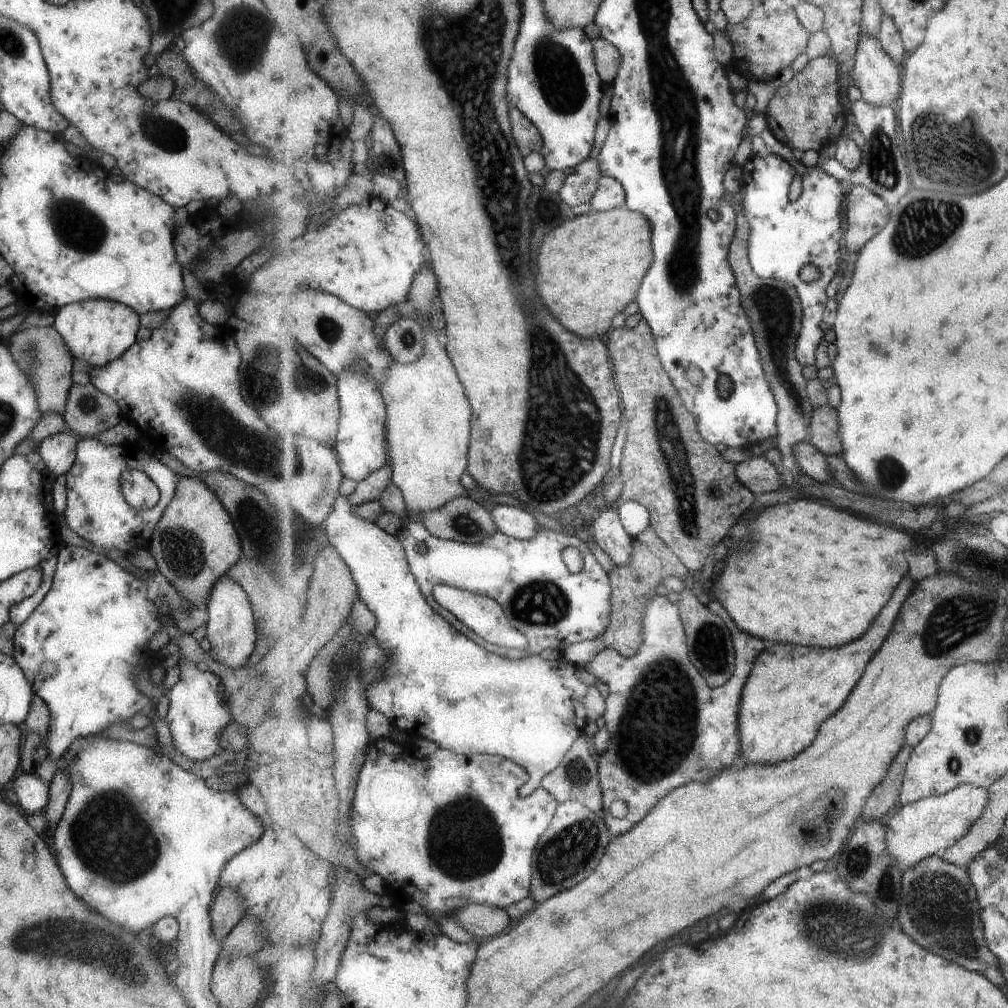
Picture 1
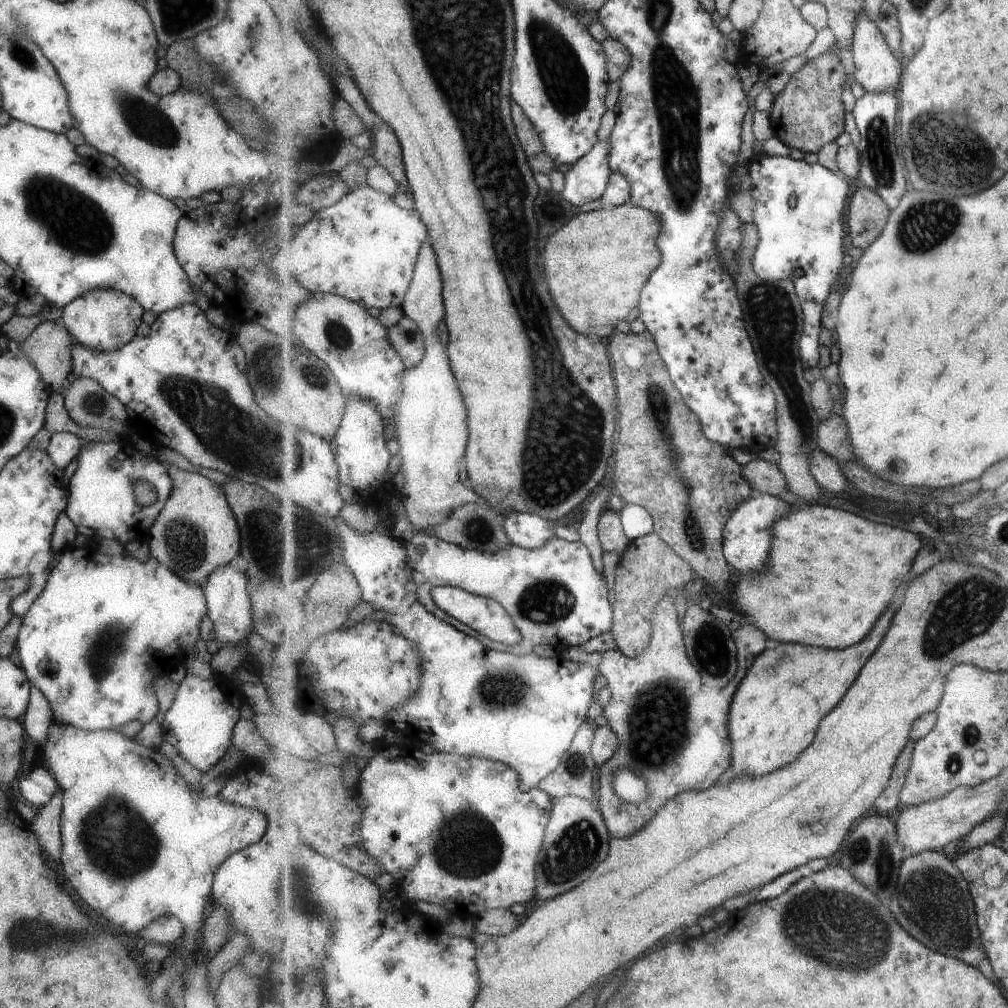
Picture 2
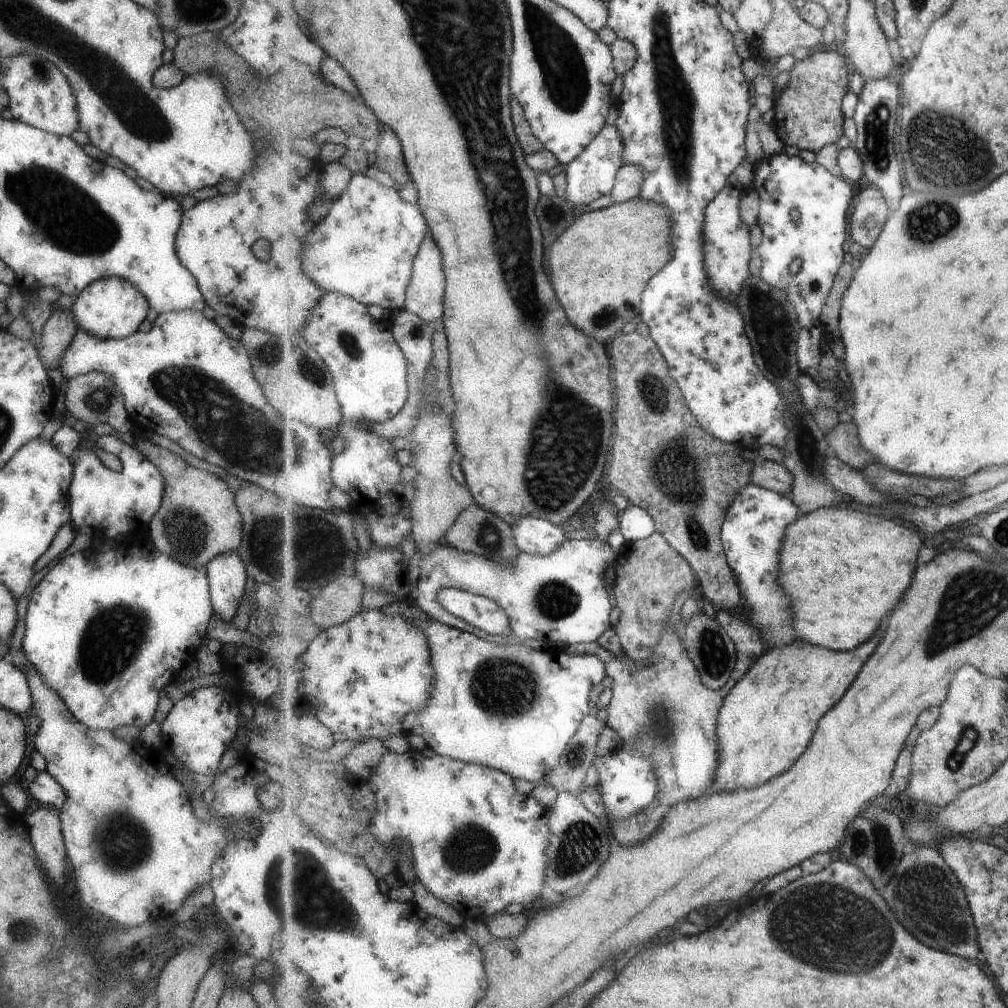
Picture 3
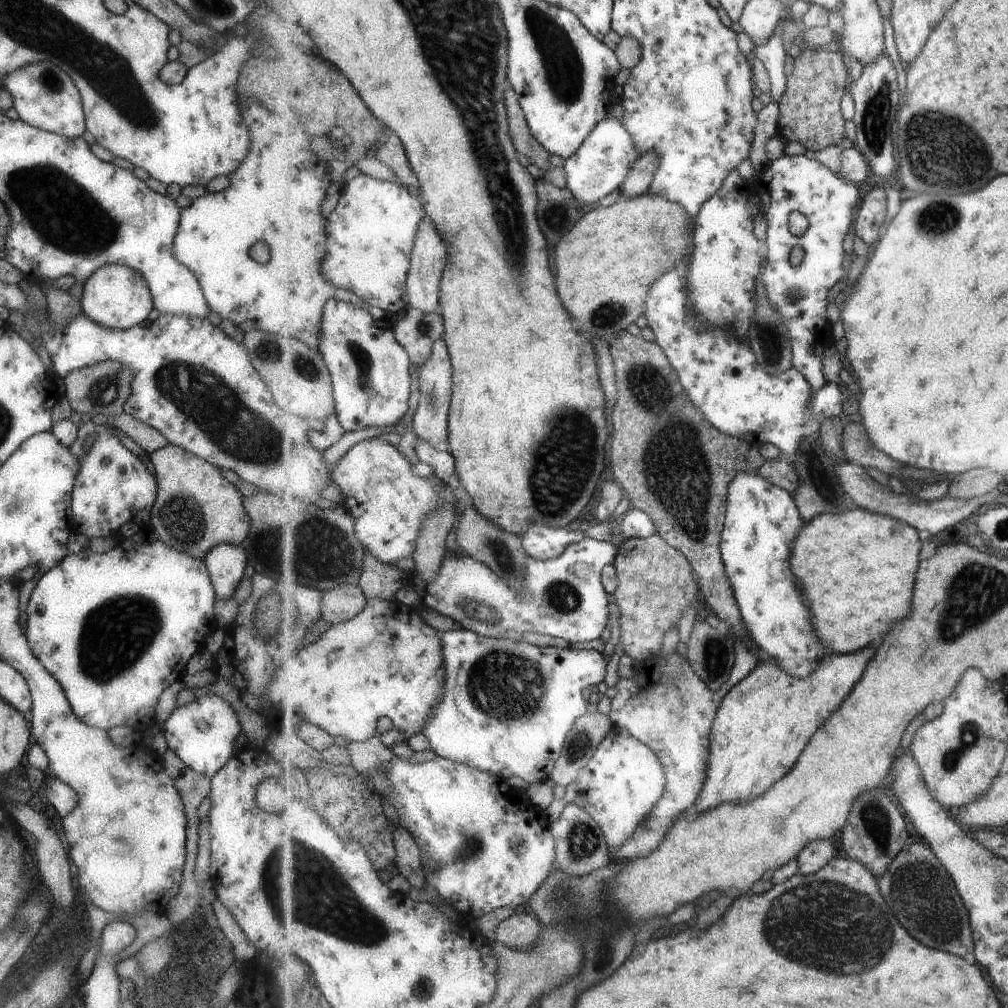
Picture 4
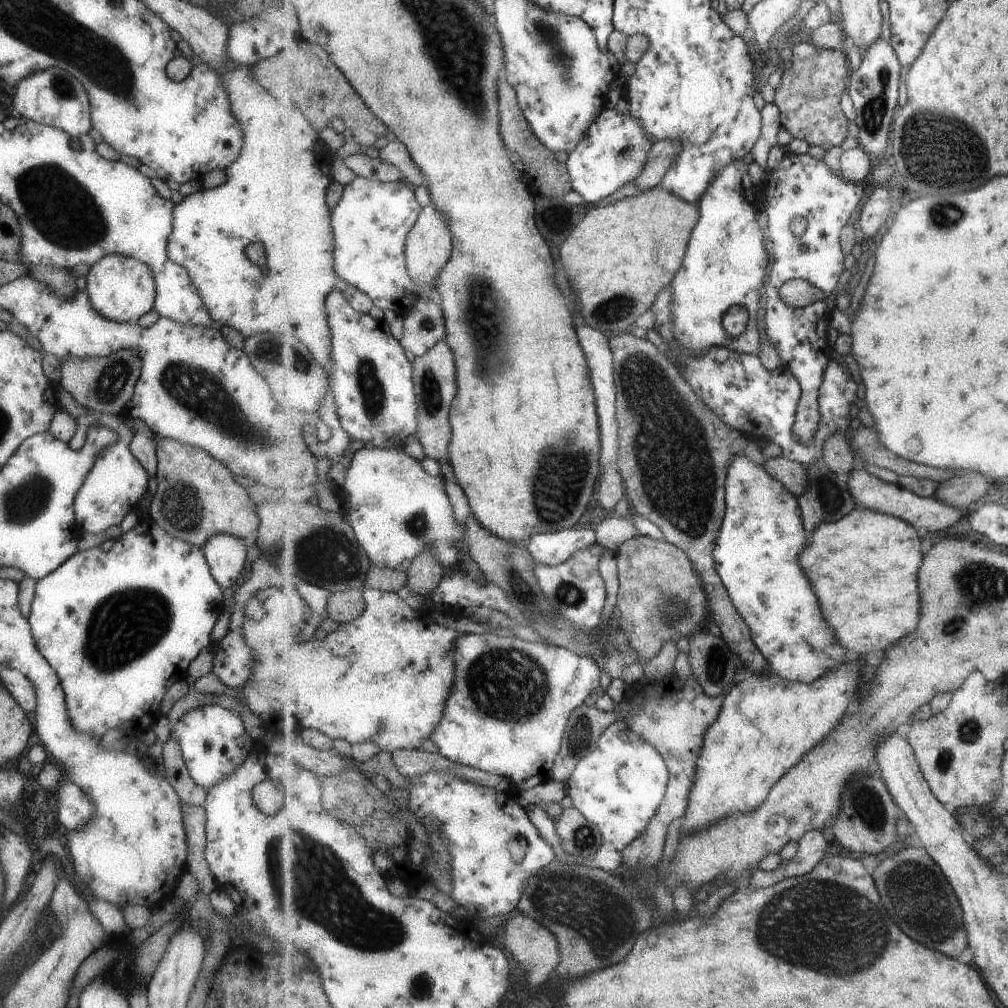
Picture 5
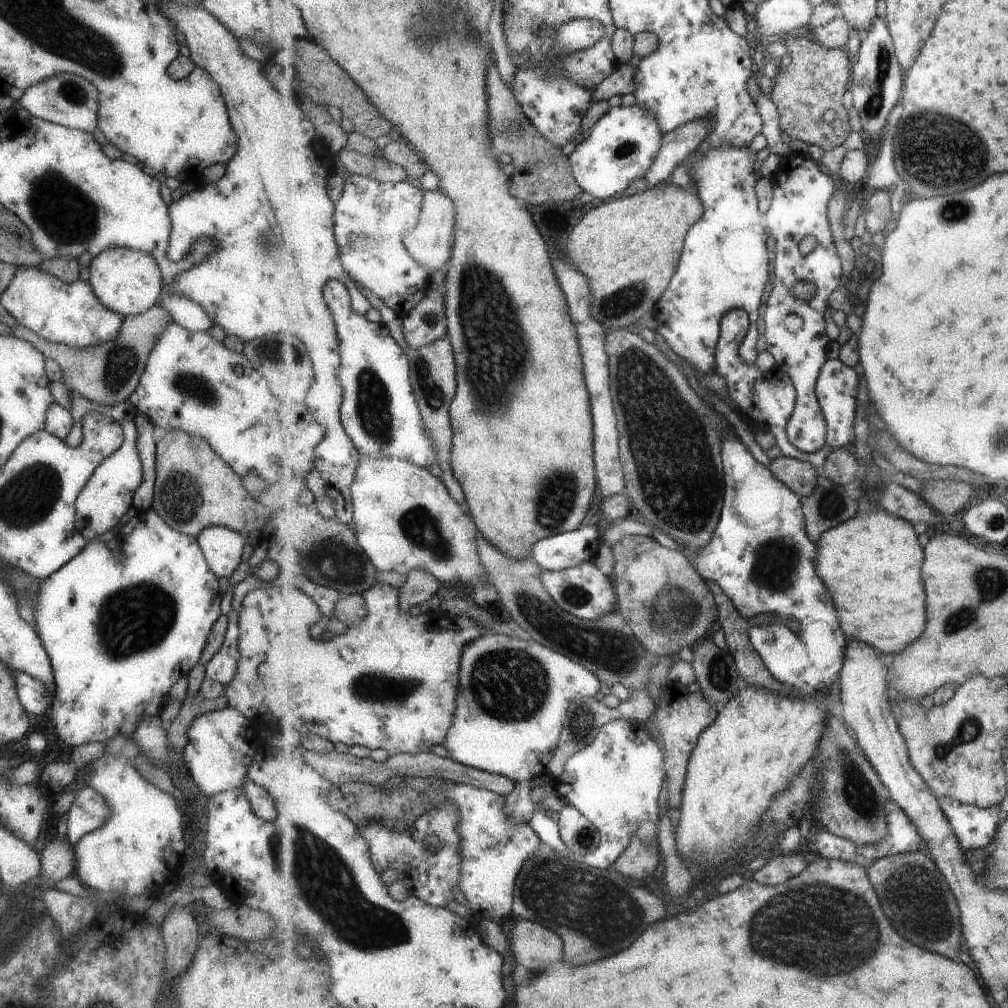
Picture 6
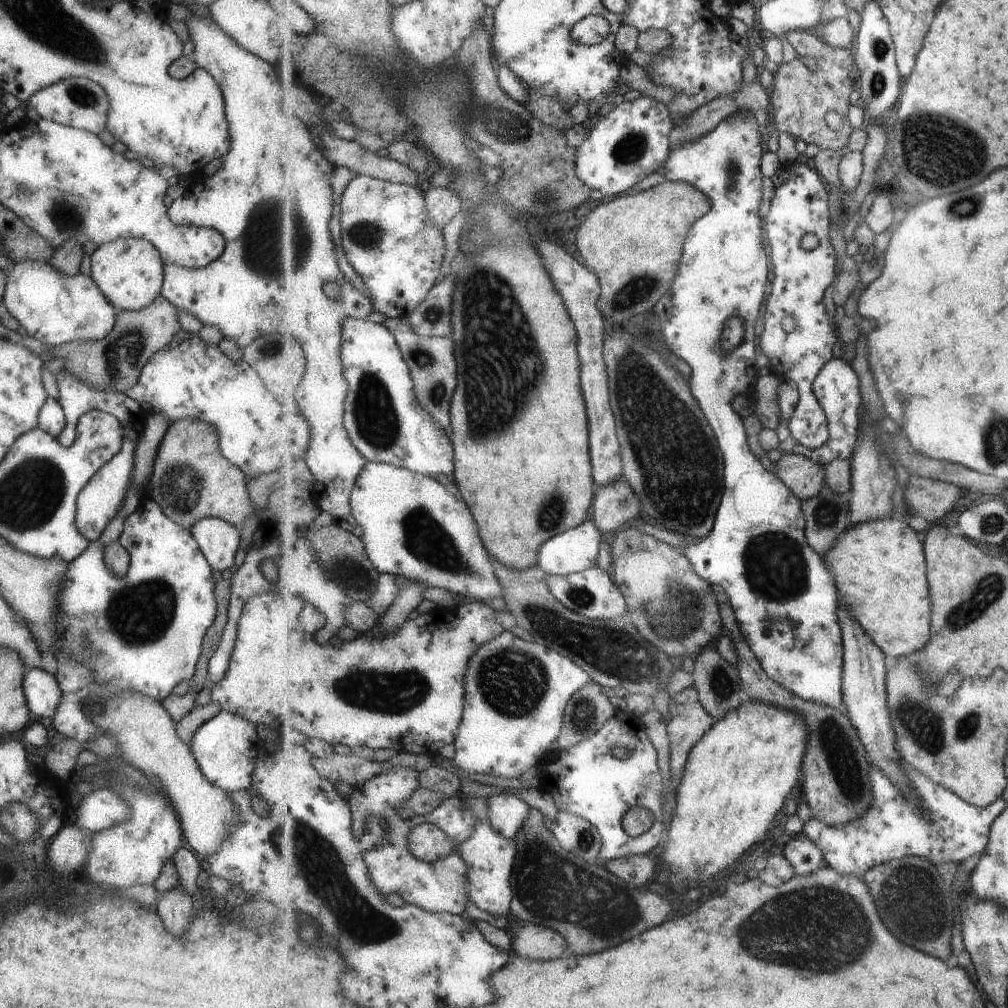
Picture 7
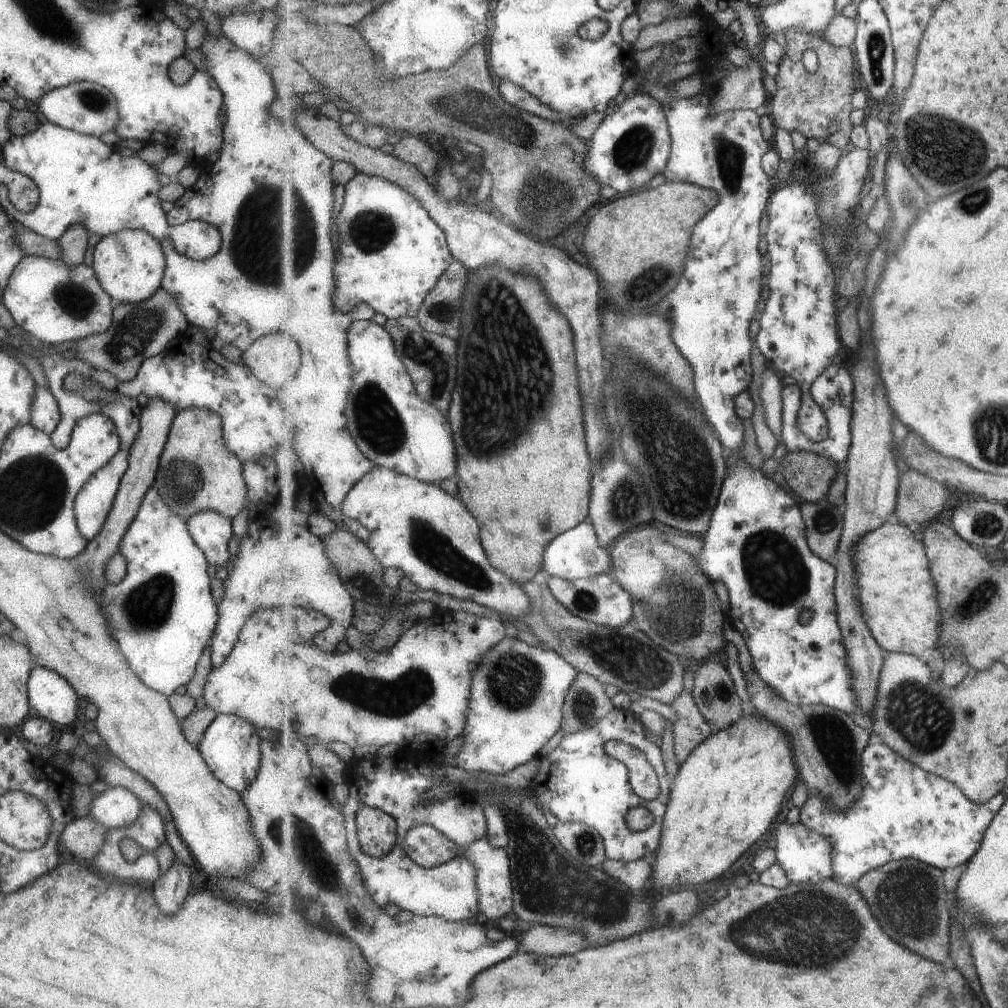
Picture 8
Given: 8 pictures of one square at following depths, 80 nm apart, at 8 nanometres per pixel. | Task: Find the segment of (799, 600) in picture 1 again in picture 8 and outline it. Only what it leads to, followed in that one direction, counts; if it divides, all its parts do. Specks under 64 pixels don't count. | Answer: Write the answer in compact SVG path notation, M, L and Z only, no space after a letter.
M897 520L887 522L877 530L867 532L857 542L853 564L855 564L857 590L859 590L859 602L863 608L863 618L881 648L890 654L911 654L916 657L921 656L925 650L939 647L939 636L941 636L939 590L933 582L923 540L917 540L913 536L913 531L909 530L905 524Z

